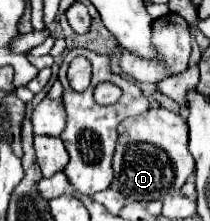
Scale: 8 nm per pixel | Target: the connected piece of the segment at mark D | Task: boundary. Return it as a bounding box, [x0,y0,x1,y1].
[112,108,194,200]

